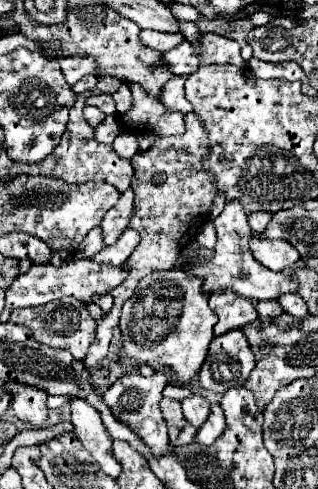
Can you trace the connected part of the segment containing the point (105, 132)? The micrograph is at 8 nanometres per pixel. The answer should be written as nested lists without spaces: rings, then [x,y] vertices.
[[[106,116],[104,122],[96,128],[96,140],[110,146],[114,142],[114,138],[122,132],[122,126],[118,124],[118,116]]]

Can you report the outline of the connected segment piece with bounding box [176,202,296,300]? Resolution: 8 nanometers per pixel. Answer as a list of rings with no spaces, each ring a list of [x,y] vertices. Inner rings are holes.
[[[228,202],[222,210],[222,216],[218,216],[214,220],[214,226],[218,232],[218,242],[216,242],[212,258],[204,258],[196,252],[190,252],[184,264],[176,264],[180,270],[184,270],[196,278],[202,278],[202,282],[204,282],[202,290],[206,294],[232,290],[240,298],[272,300],[272,298],[278,298],[282,292],[296,292],[296,284],[290,280],[290,274],[272,272],[254,260],[254,256],[248,248],[252,230],[248,226],[248,216],[242,212],[242,206],[238,202]]]

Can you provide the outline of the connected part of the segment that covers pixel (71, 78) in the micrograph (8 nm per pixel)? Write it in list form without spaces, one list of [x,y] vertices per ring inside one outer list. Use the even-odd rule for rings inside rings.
[[[80,56],[60,58],[60,66],[68,86],[74,86],[84,74],[94,74],[94,60],[90,58],[80,58]]]

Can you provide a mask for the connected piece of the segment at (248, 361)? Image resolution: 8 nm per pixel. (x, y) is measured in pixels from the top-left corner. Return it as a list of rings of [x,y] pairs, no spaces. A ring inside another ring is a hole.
[[[242,330],[226,332],[226,336],[214,338],[208,356],[198,374],[202,388],[216,394],[224,394],[230,388],[240,388],[254,370],[256,358]],[[210,354],[216,366],[210,366]]]

